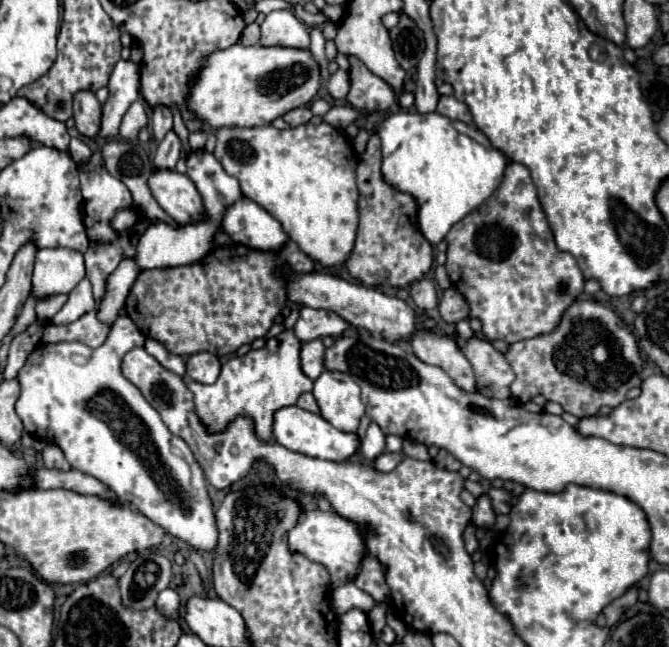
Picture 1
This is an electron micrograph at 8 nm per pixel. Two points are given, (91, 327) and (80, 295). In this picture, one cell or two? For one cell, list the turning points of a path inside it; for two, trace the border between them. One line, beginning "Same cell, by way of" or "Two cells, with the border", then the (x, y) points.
Two cells, with the border (51, 321), (56, 325), (71, 324), (71, 322), (81, 318), (85, 312), (96, 309)

